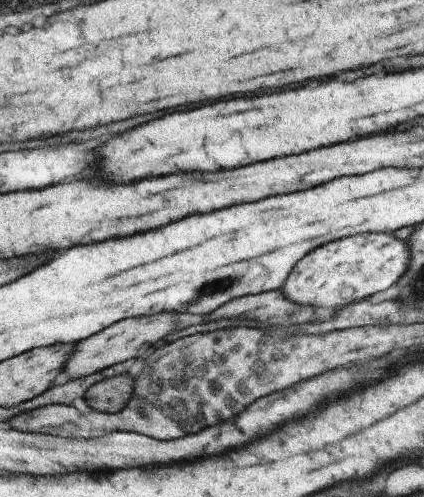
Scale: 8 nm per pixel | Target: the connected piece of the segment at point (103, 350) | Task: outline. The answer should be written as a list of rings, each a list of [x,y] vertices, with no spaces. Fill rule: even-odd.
[[[156,313],[156,315],[150,315],[150,317],[136,317],[136,319],[118,321],[110,327],[106,327],[104,331],[100,331],[100,333],[88,337],[88,339],[84,339],[82,343],[78,343],[61,371],[72,375],[73,378],[99,372],[101,369],[138,357],[142,351],[150,345],[154,345],[158,339],[171,337],[171,333],[176,330],[178,330],[176,313]]]

